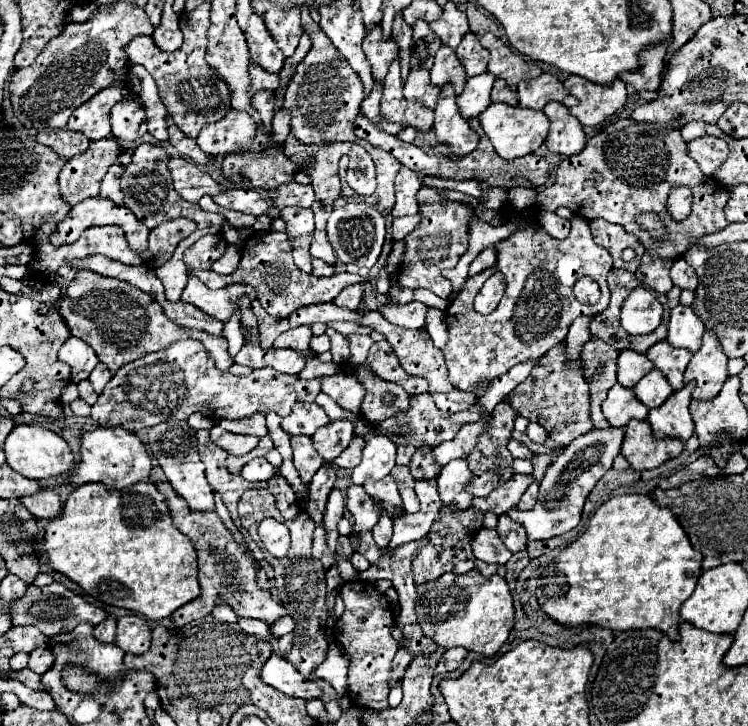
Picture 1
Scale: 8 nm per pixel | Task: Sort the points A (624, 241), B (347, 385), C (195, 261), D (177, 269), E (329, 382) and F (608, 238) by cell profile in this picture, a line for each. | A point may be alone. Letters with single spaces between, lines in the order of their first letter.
A F
B E
C
D

